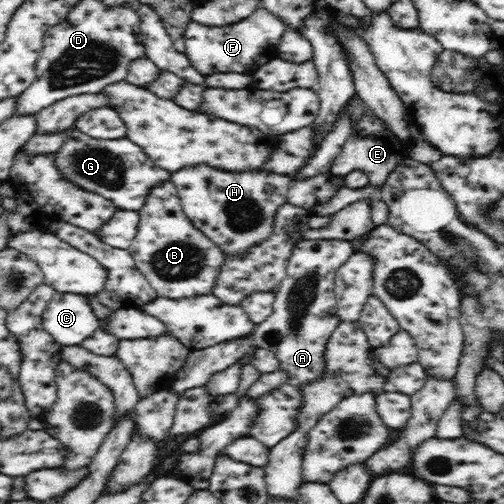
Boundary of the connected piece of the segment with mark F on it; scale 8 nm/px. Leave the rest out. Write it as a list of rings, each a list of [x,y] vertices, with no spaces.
[[[260,6],[246,18],[224,26],[206,26],[190,22],[185,28],[184,54],[190,64],[204,76],[220,73],[240,73],[251,75],[260,66],[274,57],[274,48],[287,26],[272,12]]]

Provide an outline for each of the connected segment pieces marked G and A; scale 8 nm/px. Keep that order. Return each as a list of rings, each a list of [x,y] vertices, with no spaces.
[[[70,129],[70,136],[54,154],[54,165],[64,179],[88,192],[95,192],[111,200],[118,209],[137,211],[146,200],[152,187],[170,181],[172,173],[156,167],[142,149],[126,138],[97,140],[77,129]]]
[[[302,240],[292,249],[286,276],[274,292],[273,313],[269,314],[263,323],[255,326],[255,332],[251,337],[254,348],[266,349],[275,355],[279,362],[280,371],[284,371],[290,379],[288,384],[310,384],[310,382],[318,381],[325,372],[324,350],[326,350],[326,342],[341,321],[337,313],[337,298],[334,292],[335,272],[352,254],[354,254],[354,247],[350,241],[344,240]]]

